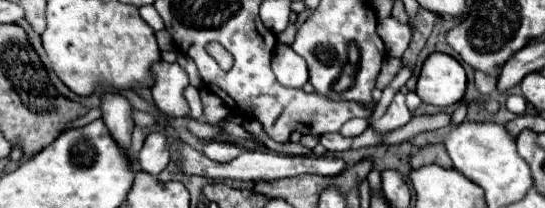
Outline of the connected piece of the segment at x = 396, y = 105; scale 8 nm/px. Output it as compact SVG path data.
M397 93L395 99L393 99L393 103L389 105L387 113L381 119L377 119L375 123L371 123L371 127L373 127L373 131L377 135L385 135L385 133L389 133L393 129L399 129L399 127L407 125L411 117L413 115L411 115L411 111L405 105L405 95Z

